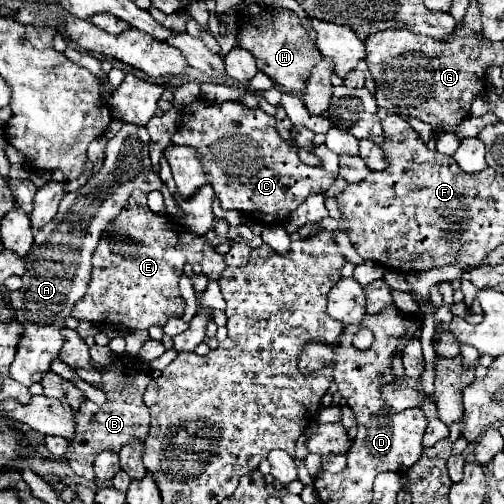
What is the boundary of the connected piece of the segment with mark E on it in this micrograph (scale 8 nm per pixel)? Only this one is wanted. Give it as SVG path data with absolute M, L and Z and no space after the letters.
M131 192L131 200L127 200L121 214L102 236L93 252L93 274L87 294L71 310L71 316L77 320L89 320L93 324L105 324L107 320L127 330L149 330L155 324L163 326L171 316L181 318L185 312L185 300L177 286L185 264L193 266L199 262L201 274L209 280L219 280L227 268L224 255L215 246L191 236L187 228L179 228L177 220L171 218L169 226L167 218L151 212L145 192Z

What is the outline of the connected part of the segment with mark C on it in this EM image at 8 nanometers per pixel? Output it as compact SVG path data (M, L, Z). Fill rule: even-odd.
M201 98L191 102L181 114L181 128L173 134L173 144L187 144L197 150L209 184L215 188L223 210L239 210L265 226L285 220L301 202L305 202L307 196L325 194L335 180L335 176L325 172L325 168L303 164L297 152L279 136L271 116L267 116L261 108L251 110L241 102L215 104Z

